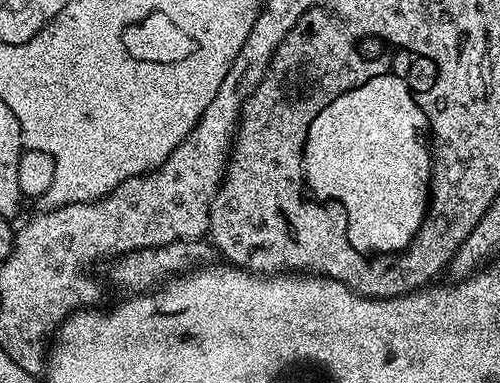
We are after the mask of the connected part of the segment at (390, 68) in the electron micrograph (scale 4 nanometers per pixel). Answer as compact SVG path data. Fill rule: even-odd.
M379 33L375 34L375 38L371 38L371 42L379 46L379 50L371 50L371 54L379 58L379 66L375 66L375 62L363 62L363 78L359 78L359 82L351 82L349 88L362 90L367 83L376 83L376 79L381 78L395 78L396 81L402 82L412 106L415 106L422 118L420 142L427 159L427 185L431 187L435 179L435 162L439 162L439 134L435 134L435 122L431 122L431 118L439 118L439 98L435 98L435 86L439 86L439 74L443 74L443 71L434 54L426 54L423 49L403 46L402 43Z

